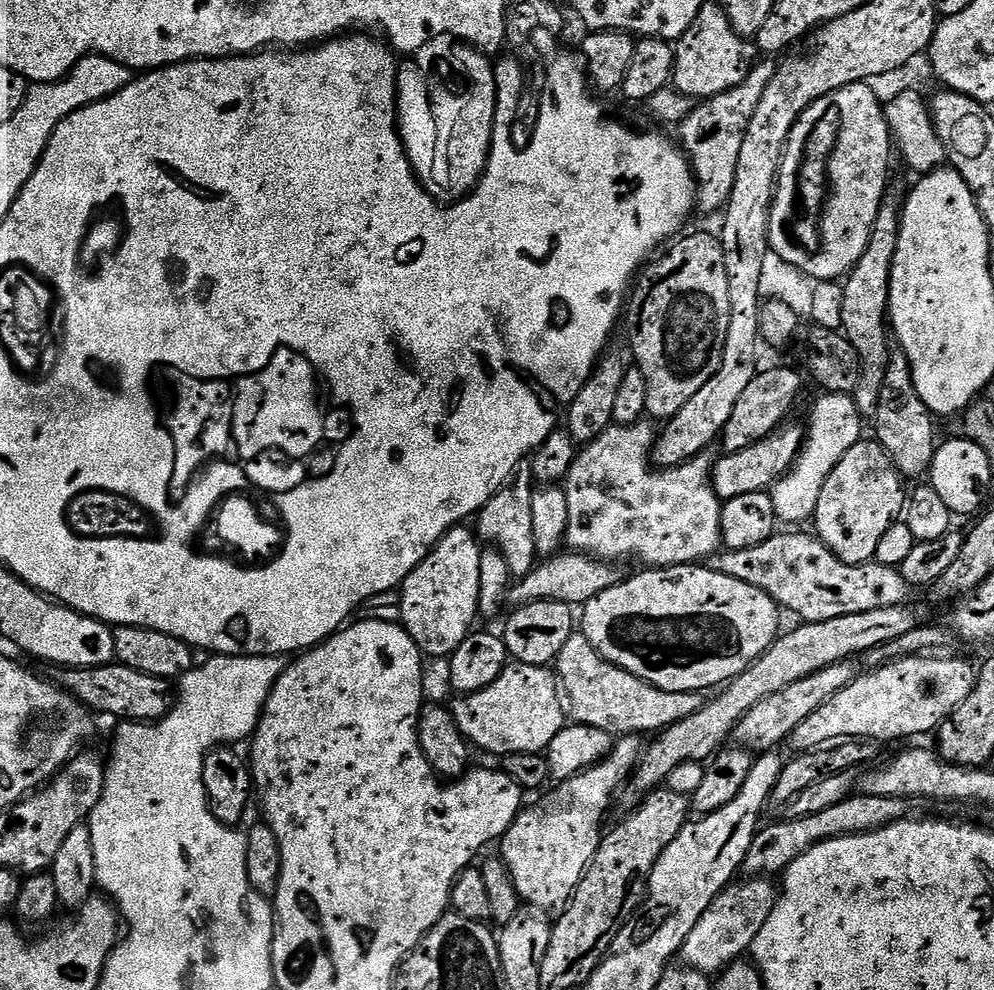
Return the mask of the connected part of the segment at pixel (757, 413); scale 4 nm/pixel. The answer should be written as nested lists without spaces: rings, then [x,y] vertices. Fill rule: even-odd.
[[[768,368],[765,372],[764,369],[757,371],[754,382],[746,386],[745,392],[740,395],[734,406],[734,414],[730,414],[730,422],[726,422],[724,427],[722,445],[724,444],[725,453],[746,450],[746,446],[762,442],[791,417],[788,415],[791,414],[792,407],[804,388],[805,373],[801,372],[796,368]]]

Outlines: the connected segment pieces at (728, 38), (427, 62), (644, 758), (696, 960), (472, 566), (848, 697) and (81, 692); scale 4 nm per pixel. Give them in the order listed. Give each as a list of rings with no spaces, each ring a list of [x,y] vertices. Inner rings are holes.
[[[706,2],[702,10],[698,10],[698,18],[694,18],[690,30],[686,30],[686,34],[682,34],[680,39],[675,41],[674,47],[676,61],[671,87],[684,92],[696,102],[736,88],[748,77],[748,71],[754,63],[753,45],[745,37],[738,35],[728,21],[728,15],[716,2]]]
[[[433,38],[415,53],[411,58],[399,65],[396,73],[396,118],[400,130],[400,142],[404,146],[404,152],[408,156],[416,176],[420,180],[420,185],[431,194],[436,200],[441,202],[455,202],[464,199],[469,192],[479,184],[482,174],[488,165],[488,155],[492,149],[492,135],[496,125],[496,69],[493,61],[485,53],[479,52],[464,42],[453,42],[448,38]]]
[[[905,602],[898,606],[882,606],[880,610],[866,610],[866,614],[846,614],[842,618],[830,618],[826,622],[801,623],[793,632],[785,631],[742,674],[729,680],[717,700],[709,699],[698,714],[690,714],[682,722],[663,729],[652,745],[643,749],[636,771],[630,777],[630,788],[639,794],[647,794],[667,781],[674,766],[682,766],[687,760],[711,761],[712,757],[729,743],[738,722],[754,708],[762,698],[778,694],[786,686],[794,686],[802,678],[814,674],[831,664],[863,657],[876,648],[883,648],[891,640],[910,634],[921,627],[924,612],[911,608]],[[724,692],[724,693],[723,693]],[[729,736],[729,740],[728,740]]]
[[[764,878],[744,879],[748,880],[733,882],[714,897],[706,914],[698,918],[698,926],[690,930],[690,938],[686,938],[682,949],[682,960],[687,967],[705,974],[723,972],[728,965],[737,963],[743,952],[745,955],[751,949],[754,938],[758,938],[758,930],[766,926],[766,918],[770,918],[776,908],[777,885],[760,880]]]
[[[468,526],[450,528],[446,535],[430,550],[424,561],[412,571],[398,589],[399,623],[410,634],[410,638],[420,647],[421,653],[428,656],[451,657],[458,646],[473,631],[472,623],[478,620],[480,611],[480,587],[478,586],[478,570],[482,570],[480,550],[482,544],[477,533]]]
[[[917,654],[914,656],[902,656],[898,660],[889,660],[879,666],[873,667],[872,672],[857,675],[846,690],[838,690],[832,700],[827,700],[810,718],[798,722],[796,729],[792,731],[790,745],[792,752],[799,754],[809,752],[815,748],[823,748],[842,738],[854,738],[861,736],[864,740],[900,740],[903,736],[924,736],[927,732],[935,733],[945,720],[970,698],[978,679],[978,668],[974,663],[963,660],[960,656],[936,656],[940,654]]]
[[[119,662],[97,668],[69,668],[63,674],[63,687],[96,714],[109,712],[132,722],[155,722],[174,706],[174,688],[169,681],[154,674],[142,674],[142,670],[134,670]]]

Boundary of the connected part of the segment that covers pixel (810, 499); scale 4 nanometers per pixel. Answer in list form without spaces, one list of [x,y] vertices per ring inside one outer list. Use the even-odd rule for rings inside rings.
[[[825,391],[824,396],[816,400],[812,408],[812,417],[806,426],[804,445],[800,448],[800,457],[796,459],[792,469],[782,477],[770,491],[777,521],[788,526],[800,526],[803,520],[811,521],[816,514],[818,494],[822,494],[822,486],[826,486],[826,478],[830,478],[830,470],[842,462],[846,450],[854,446],[862,438],[860,432],[865,421],[856,405],[855,395],[847,392]],[[864,423],[864,424],[863,424]]]

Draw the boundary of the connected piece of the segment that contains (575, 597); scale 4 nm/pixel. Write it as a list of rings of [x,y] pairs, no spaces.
[[[568,550],[563,554],[541,559],[536,567],[531,568],[525,576],[519,577],[511,585],[506,600],[512,606],[539,600],[557,600],[563,604],[583,606],[588,603],[590,598],[602,594],[602,590],[610,590],[610,586],[620,583],[621,573],[616,573],[612,568],[615,567],[609,561],[575,550]]]

